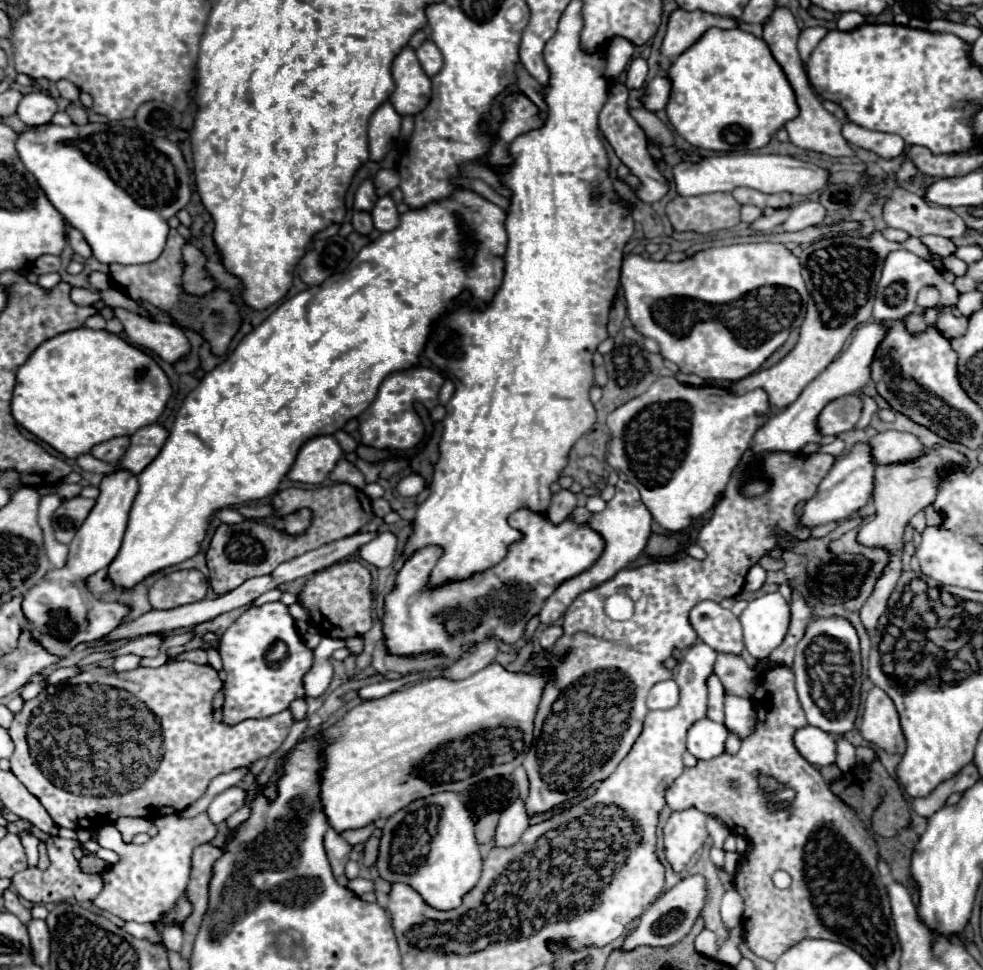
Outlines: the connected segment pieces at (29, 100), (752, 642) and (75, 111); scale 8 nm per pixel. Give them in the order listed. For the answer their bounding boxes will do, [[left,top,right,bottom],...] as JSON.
[[16,90,58,126],[740,592,790,660],[66,104,88,126]]

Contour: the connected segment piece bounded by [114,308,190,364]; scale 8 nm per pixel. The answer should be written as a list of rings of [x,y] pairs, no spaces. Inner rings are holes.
[[[114,308],[114,314],[122,322],[126,336],[134,344],[152,350],[164,362],[174,364],[182,354],[186,354],[190,350],[188,338],[174,324],[150,322],[150,320],[140,318],[138,314],[132,314],[122,308]]]

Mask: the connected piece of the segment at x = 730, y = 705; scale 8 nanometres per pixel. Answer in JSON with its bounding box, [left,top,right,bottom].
[724,696,756,740]

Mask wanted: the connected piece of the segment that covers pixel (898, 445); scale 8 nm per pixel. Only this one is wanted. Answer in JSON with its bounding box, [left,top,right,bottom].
[868,430,924,464]

